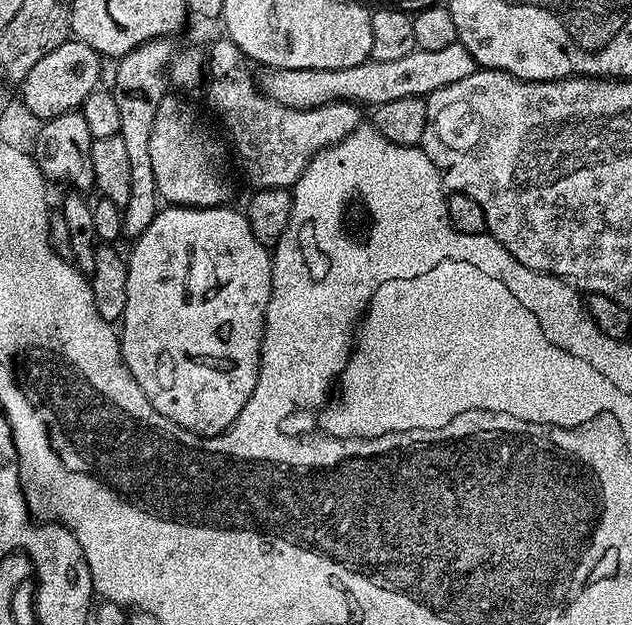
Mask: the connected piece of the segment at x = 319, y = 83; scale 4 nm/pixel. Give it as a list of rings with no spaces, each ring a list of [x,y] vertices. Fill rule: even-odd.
[[[462,42],[447,44],[447,48],[439,48],[435,52],[430,50],[413,50],[411,56],[403,56],[399,60],[379,60],[355,64],[355,68],[335,68],[334,70],[278,70],[276,68],[262,69],[259,74],[259,85],[269,98],[274,98],[279,104],[287,108],[315,108],[332,102],[352,102],[362,107],[375,108],[379,104],[387,104],[387,100],[403,100],[403,96],[425,98],[434,94],[439,88],[447,88],[447,84],[455,84],[458,80],[467,80],[478,69],[477,62],[467,52]]]

